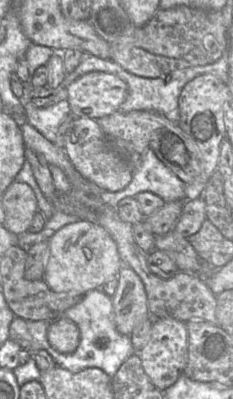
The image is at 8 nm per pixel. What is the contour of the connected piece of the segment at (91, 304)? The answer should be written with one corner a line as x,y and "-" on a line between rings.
101,289
87,292
79,302
67,309
60,317
72,320
80,330
80,343
77,349
69,354
55,350
47,339
47,329
50,320
26,320
27,328
34,342
40,350
46,351
57,364
72,373
77,373
86,368
99,368
110,377
113,377
122,363
135,353
130,336
120,334
113,318
112,297
106,295

